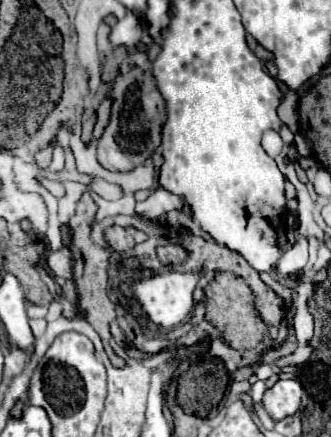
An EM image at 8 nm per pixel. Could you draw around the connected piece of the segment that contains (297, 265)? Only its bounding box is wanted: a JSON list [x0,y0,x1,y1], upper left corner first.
[278,234,308,276]

